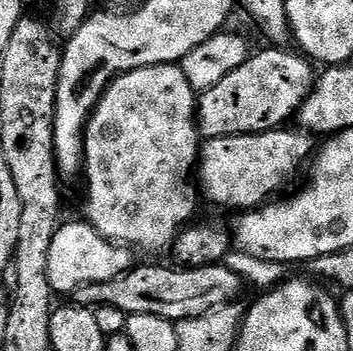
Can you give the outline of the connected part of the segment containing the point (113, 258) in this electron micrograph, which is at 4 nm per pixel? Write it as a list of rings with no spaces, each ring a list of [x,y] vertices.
[[[63,222],[58,228],[56,237],[52,237],[52,249],[48,249],[48,281],[55,296],[70,297],[85,283],[112,281],[125,275],[136,263],[136,259],[130,255],[133,255],[131,248],[104,238],[91,223]]]

